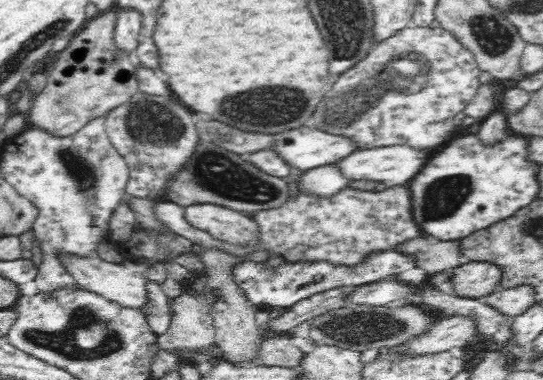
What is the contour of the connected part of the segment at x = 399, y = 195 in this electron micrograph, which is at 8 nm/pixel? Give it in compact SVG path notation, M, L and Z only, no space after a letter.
M402 186L382 192L364 192L348 187L328 198L314 197L301 190L296 198L290 198L280 208L251 214L257 224L258 241L249 246L230 245L212 239L208 232L188 224L185 220L185 207L174 202L156 203L154 211L156 219L168 230L204 248L215 247L236 256L266 250L272 252L272 256L282 256L286 262L327 260L332 264L354 266L373 251L391 250L406 240L424 236L424 232L414 222L408 192Z

